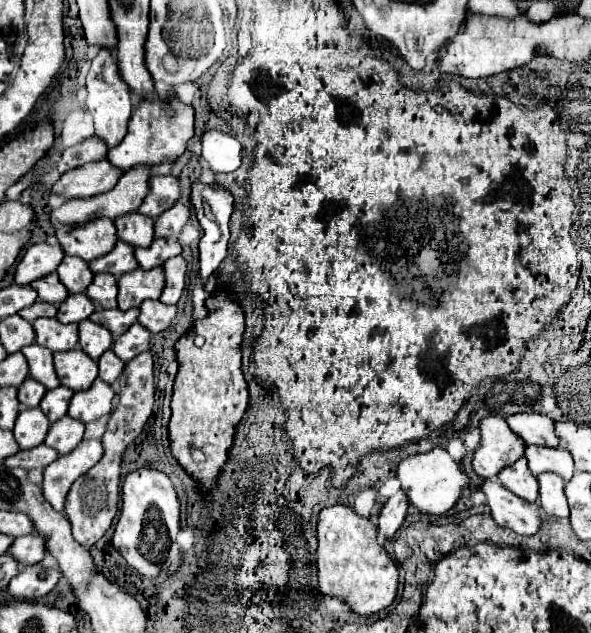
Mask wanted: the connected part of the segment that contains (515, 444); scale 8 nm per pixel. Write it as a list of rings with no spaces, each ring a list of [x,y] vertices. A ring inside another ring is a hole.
[[[484,417],[478,425],[480,445],[474,451],[472,469],[476,475],[488,479],[494,477],[502,467],[512,465],[524,455],[524,443],[508,429],[506,421],[500,417]]]

